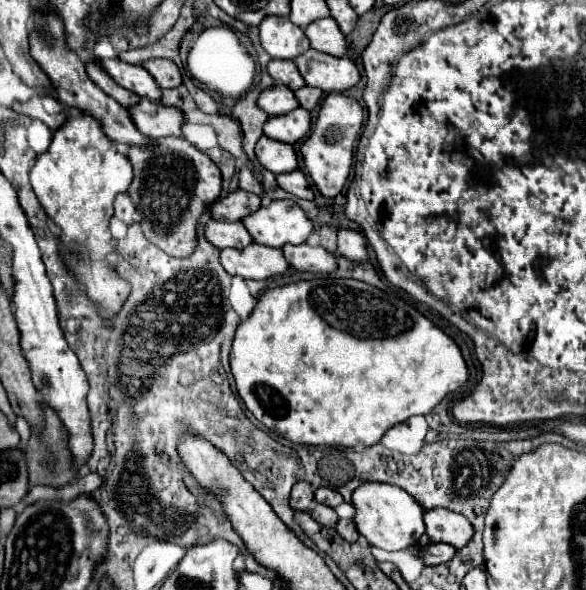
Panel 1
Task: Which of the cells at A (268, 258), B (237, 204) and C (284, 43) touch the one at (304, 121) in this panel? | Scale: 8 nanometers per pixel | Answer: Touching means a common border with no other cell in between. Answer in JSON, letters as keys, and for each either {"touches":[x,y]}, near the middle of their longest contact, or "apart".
{"A":"apart","B":"apart","C":"apart"}

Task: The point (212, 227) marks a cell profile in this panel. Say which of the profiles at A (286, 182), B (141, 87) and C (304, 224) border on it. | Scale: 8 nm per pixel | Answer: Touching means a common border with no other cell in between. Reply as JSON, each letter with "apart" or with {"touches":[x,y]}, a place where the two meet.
{"A":"apart","B":"apart","C":{"touches":[247,231]}}

